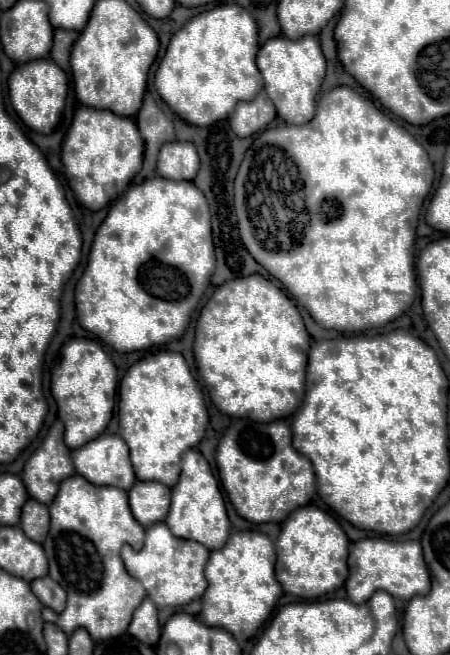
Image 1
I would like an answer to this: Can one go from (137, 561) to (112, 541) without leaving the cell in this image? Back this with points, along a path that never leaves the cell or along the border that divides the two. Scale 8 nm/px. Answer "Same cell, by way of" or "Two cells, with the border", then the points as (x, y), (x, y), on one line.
Two cells, with the border (146, 529), (144, 544), (140, 550), (136, 551), (129, 545), (124, 545), (120, 553), (129, 574), (137, 578), (145, 587), (146, 597)

